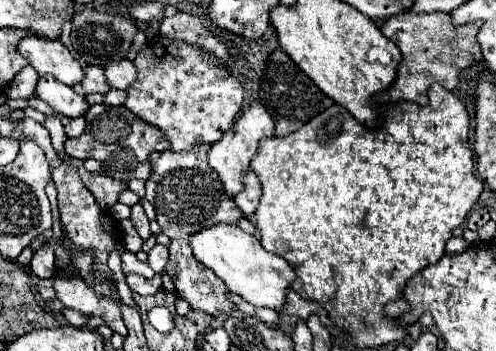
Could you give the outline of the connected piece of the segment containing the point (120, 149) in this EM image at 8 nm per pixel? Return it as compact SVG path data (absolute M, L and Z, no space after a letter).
M92 104L86 112L86 130L78 138L66 140L66 154L72 158L94 158L102 164L102 174L108 174L118 180L146 180L150 176L148 156L158 150L166 150L168 142L162 138L162 132L148 122L142 122L124 106L106 106Z

